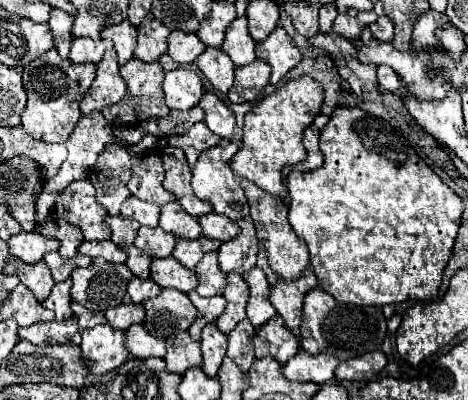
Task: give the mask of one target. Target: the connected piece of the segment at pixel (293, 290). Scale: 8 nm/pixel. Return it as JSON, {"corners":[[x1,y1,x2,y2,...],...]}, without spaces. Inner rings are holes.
{"corners":[[306,269,298,279,294,281,284,281,278,279,278,283,274,285,272,293,270,293,270,303,274,305,274,309,282,315,284,323,292,329,292,333,296,337,300,337,300,319,302,319,302,303,304,303,304,295,316,287,316,275,312,269]]}

